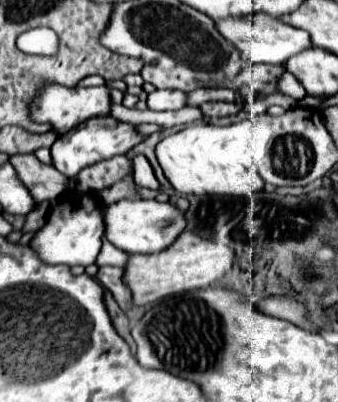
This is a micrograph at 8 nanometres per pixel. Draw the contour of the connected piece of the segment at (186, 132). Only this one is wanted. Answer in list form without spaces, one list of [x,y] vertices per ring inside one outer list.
[[[266,112],[256,117],[245,119],[245,121],[241,121],[241,123],[227,125],[227,127],[211,125],[211,123],[191,123],[191,125],[187,125],[185,129],[181,129],[181,131],[177,131],[177,133],[171,133],[171,135],[167,135],[167,137],[163,137],[163,139],[159,141],[159,145],[157,145],[157,161],[159,161],[159,165],[161,165],[161,169],[163,169],[163,173],[165,173],[165,177],[167,177],[169,183],[173,185],[173,189],[175,189],[177,193],[181,193],[181,195],[235,195],[235,197],[241,197],[241,195],[257,193],[257,191],[263,189],[263,179],[261,179],[261,175],[259,175],[259,171],[257,171],[257,167],[255,167],[255,163],[253,163],[253,159],[255,158],[254,154],[259,152],[267,153],[269,141],[271,141],[271,135],[273,135],[273,131],[271,131],[273,117],[279,116],[271,116]]]

